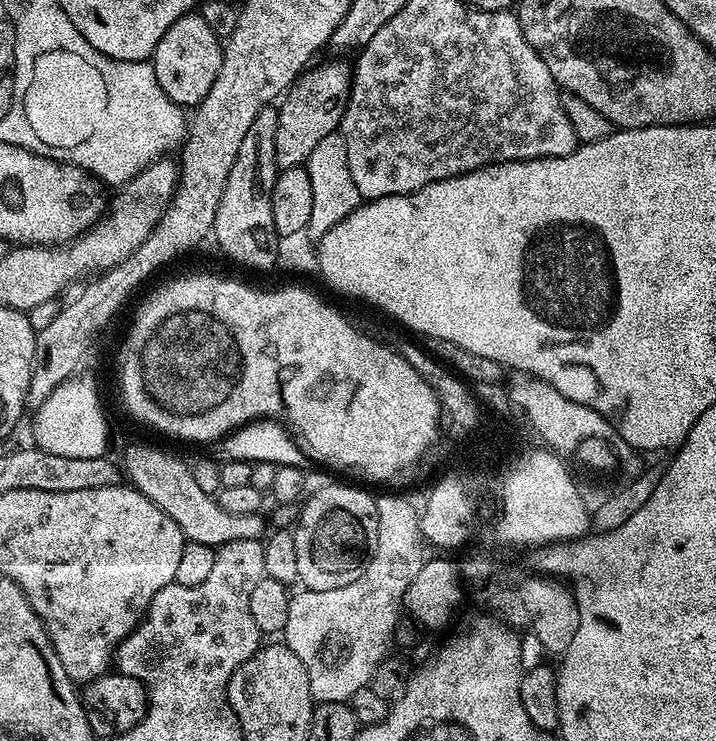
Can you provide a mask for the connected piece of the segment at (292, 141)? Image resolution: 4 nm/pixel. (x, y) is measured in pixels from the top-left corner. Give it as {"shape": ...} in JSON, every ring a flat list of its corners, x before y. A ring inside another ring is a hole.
{"shape":[[340,58,333,59,331,62,333,64,324,64,321,68,313,67,305,71,300,79,288,89,286,98,279,101,276,113,278,130,274,150,277,169,304,166,314,148,318,146,318,142,321,142,331,132,337,131,344,120,348,95,352,89,354,68,351,63]]}

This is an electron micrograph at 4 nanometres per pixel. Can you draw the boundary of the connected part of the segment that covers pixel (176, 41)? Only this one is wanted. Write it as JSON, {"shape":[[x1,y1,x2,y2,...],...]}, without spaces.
{"shape":[[189,14,178,18,178,22,174,22,174,26,162,34,162,42,158,42,153,50,150,63,158,78,158,86,166,90,166,98,185,110,192,110,202,102,202,98,206,98,206,94,210,94,210,86,214,86,218,78,223,57,221,37,216,36,204,17]]}

